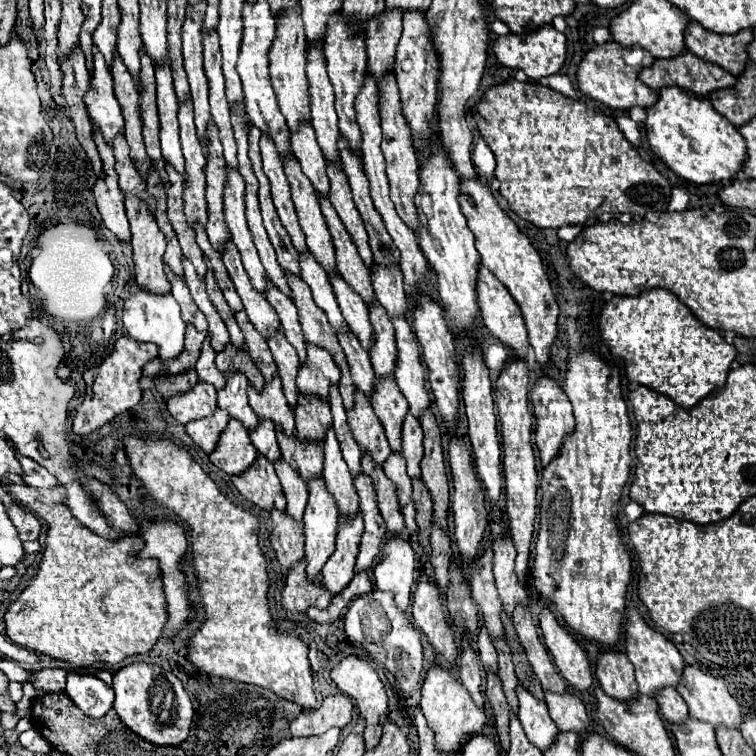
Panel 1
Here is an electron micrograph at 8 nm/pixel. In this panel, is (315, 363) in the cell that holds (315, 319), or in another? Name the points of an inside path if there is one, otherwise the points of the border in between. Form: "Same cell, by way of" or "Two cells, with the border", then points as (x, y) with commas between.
Two cells, with the border (306, 342), (327, 349), (331, 353), (340, 371), (340, 381), (338, 384)

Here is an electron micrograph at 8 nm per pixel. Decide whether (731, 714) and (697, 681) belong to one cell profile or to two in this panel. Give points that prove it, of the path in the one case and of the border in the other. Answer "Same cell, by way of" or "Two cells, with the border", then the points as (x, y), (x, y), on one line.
Same cell, by way of (715, 706)

